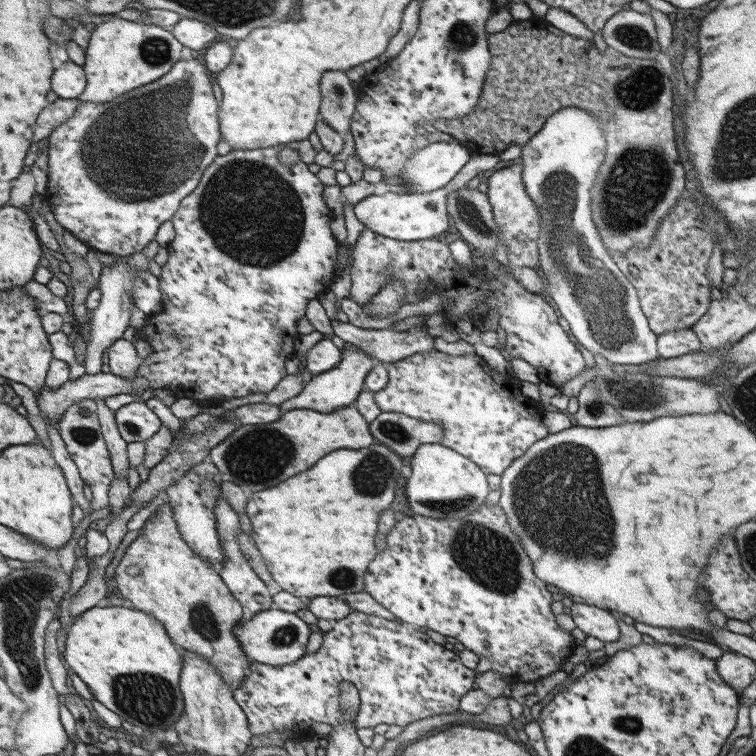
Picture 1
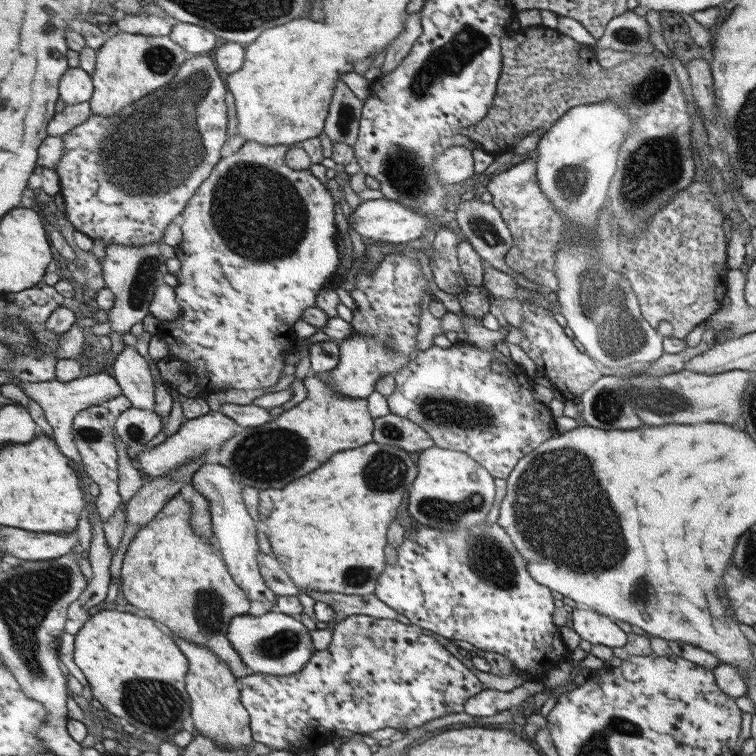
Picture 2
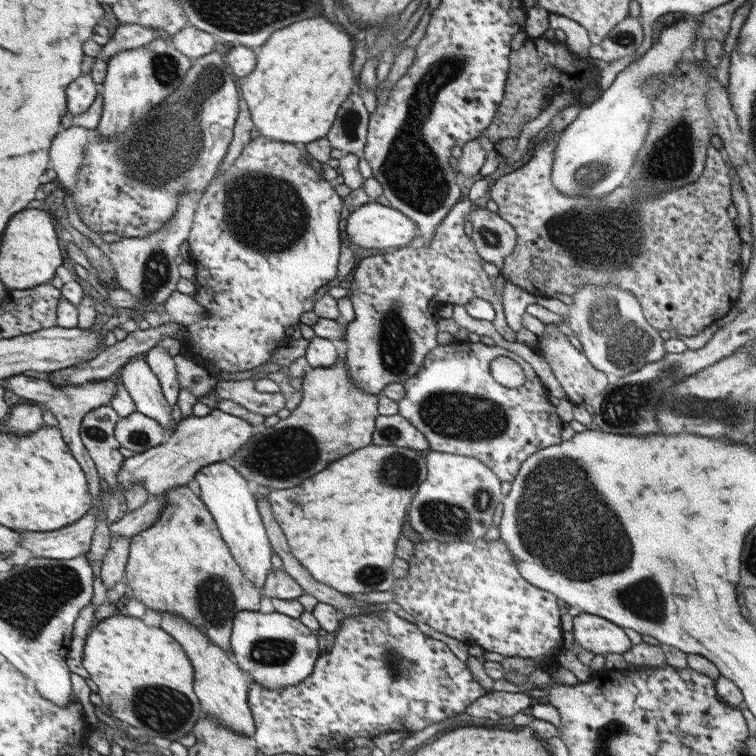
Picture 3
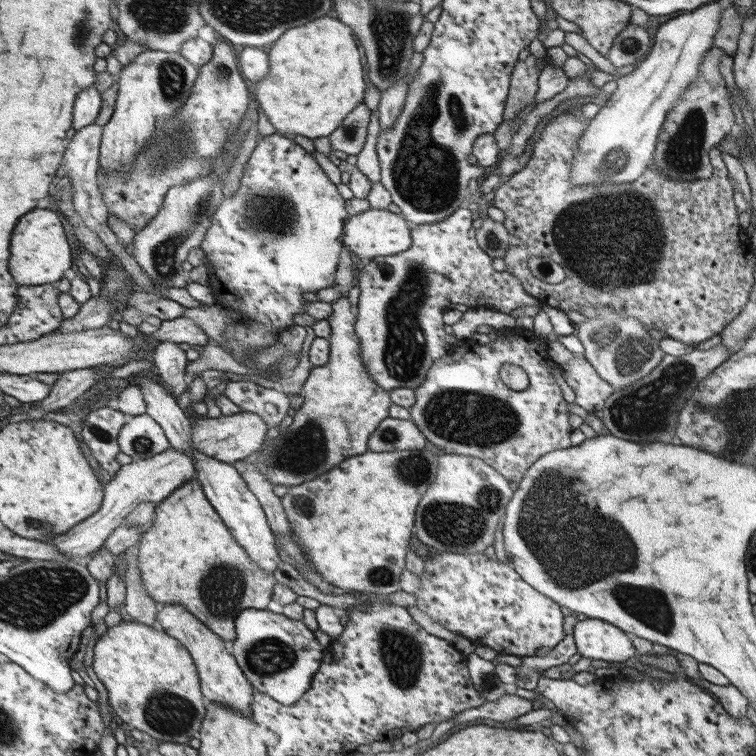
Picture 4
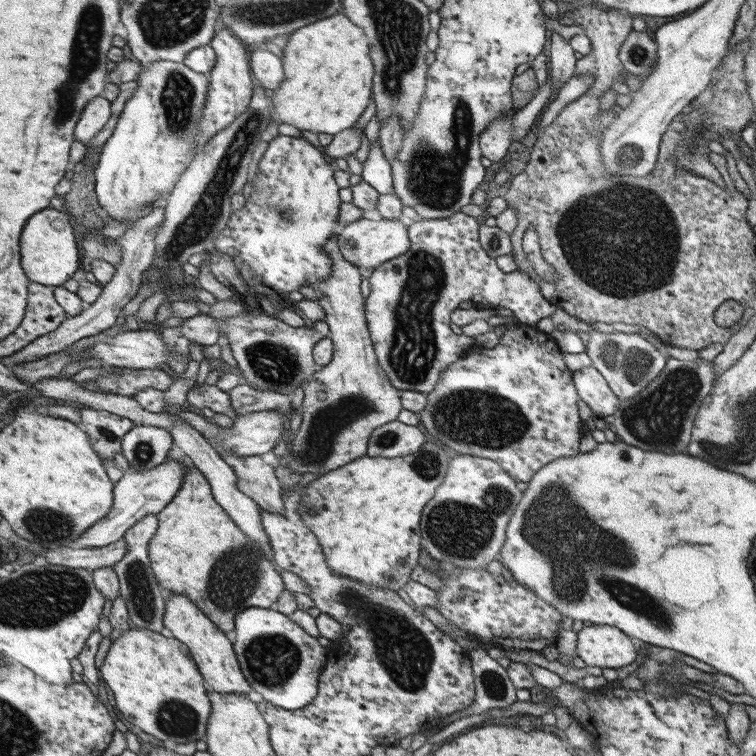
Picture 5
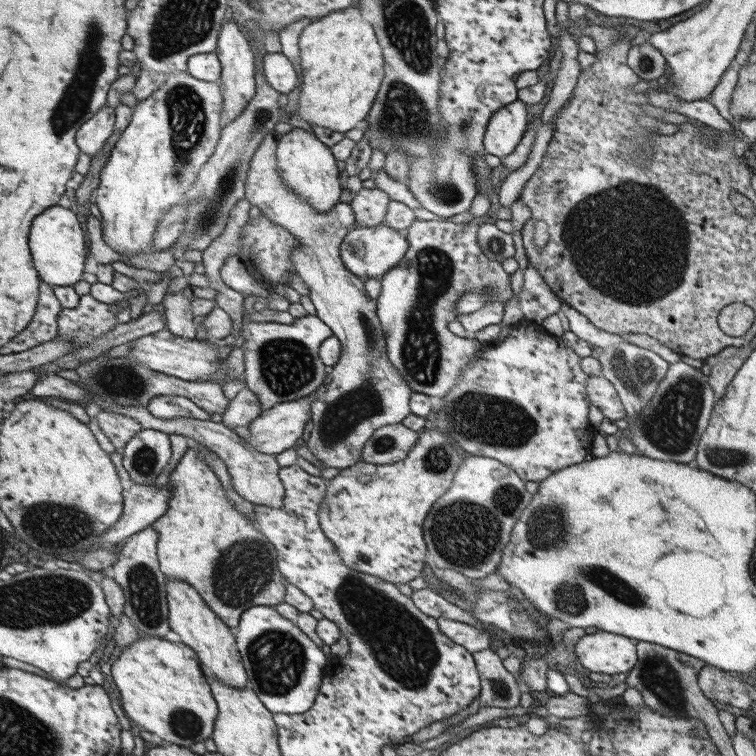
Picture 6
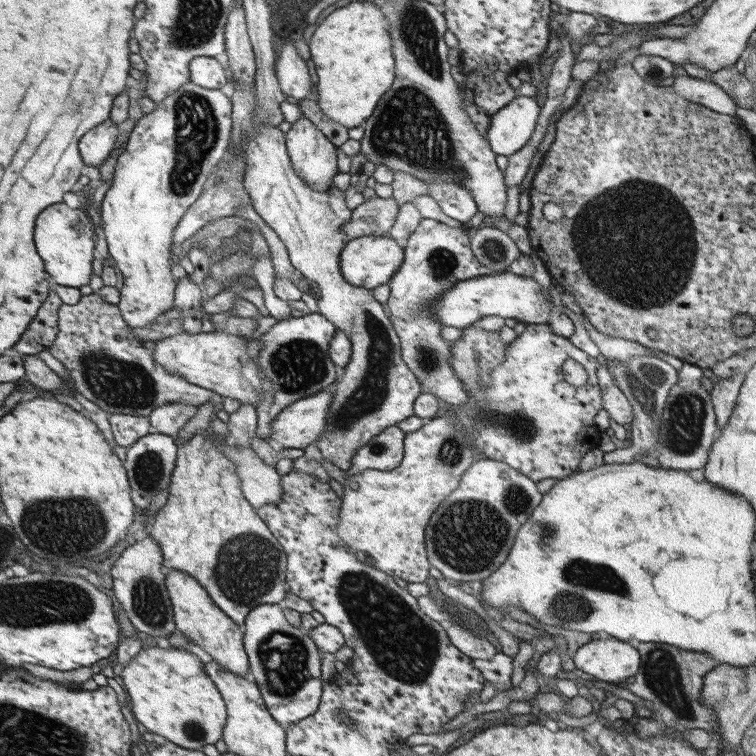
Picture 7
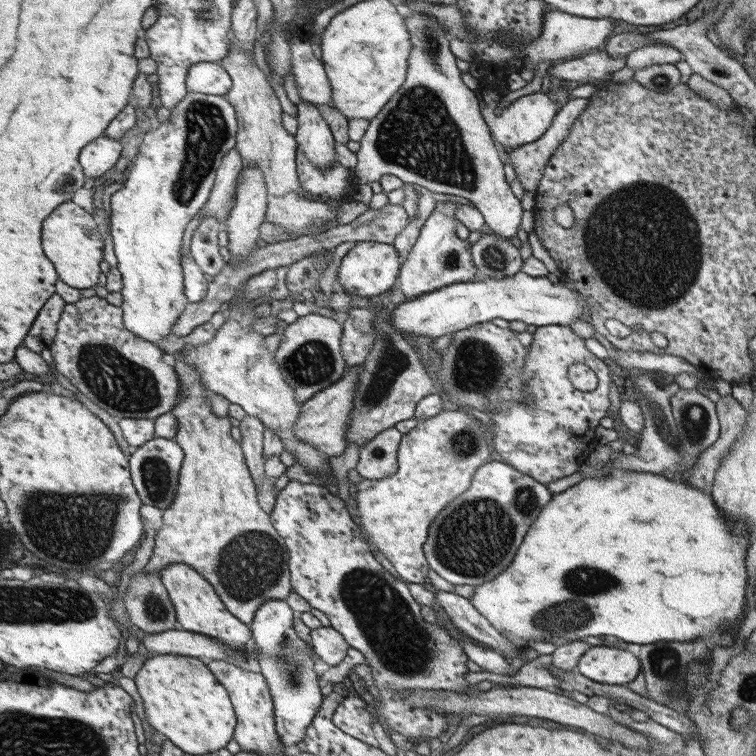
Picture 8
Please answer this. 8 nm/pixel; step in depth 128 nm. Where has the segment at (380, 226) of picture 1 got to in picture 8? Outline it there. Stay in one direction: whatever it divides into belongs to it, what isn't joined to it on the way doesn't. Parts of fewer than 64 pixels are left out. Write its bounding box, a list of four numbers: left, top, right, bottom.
[336,241,400,296]

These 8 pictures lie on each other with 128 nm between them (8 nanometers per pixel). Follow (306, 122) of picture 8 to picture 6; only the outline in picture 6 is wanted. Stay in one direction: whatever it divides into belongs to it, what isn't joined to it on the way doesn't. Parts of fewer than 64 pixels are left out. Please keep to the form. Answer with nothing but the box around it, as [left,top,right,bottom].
[279,128,343,212]

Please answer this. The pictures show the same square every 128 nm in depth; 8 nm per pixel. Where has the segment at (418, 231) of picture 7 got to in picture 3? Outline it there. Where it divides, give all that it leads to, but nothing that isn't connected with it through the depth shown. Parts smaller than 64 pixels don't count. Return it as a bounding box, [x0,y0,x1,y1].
[344,198,516,395]

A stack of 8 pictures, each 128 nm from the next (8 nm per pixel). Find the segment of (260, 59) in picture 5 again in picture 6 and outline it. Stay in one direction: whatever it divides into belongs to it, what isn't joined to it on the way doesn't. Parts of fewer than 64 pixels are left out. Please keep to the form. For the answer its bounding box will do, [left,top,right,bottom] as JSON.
[264,53,300,95]

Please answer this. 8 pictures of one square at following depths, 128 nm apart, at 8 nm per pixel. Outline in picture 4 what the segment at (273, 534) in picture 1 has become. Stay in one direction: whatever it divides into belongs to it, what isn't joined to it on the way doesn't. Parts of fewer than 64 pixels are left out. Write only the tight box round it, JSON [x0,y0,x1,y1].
[283,446,438,595]

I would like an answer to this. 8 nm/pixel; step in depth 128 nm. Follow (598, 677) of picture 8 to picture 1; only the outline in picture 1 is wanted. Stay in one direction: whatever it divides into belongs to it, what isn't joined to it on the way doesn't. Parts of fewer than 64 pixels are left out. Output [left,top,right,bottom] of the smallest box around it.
[570,603,620,642]

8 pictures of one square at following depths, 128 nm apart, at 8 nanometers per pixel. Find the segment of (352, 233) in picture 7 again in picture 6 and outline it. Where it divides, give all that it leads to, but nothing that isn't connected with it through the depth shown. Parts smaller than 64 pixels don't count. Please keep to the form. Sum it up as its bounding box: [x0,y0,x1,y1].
[351,188,390,226]

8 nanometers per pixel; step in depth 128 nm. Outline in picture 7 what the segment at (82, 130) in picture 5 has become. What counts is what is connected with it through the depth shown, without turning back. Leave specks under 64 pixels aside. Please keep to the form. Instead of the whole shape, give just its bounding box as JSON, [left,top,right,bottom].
[81,120,120,168]

